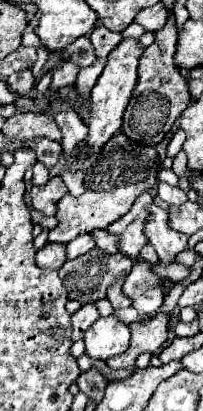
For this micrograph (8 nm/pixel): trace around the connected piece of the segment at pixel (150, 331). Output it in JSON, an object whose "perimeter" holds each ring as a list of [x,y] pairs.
{"perimeter":[[[159,312],[153,320],[131,324],[129,326],[131,328],[131,346],[125,350],[125,354],[105,360],[107,366],[115,368],[115,370],[117,368],[131,368],[139,354],[157,352],[167,340],[167,322],[169,322],[169,316]]]}

